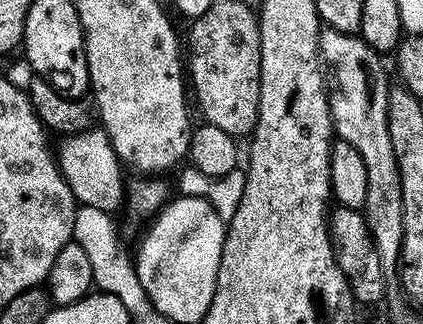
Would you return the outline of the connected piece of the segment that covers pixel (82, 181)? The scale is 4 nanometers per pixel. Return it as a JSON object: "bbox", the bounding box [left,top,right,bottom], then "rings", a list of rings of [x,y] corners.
{"bbox":[57,127,125,214],"rings":[[[92,127],[90,129],[81,129],[70,135],[64,136],[63,141],[57,145],[57,160],[59,170],[63,172],[65,183],[73,191],[76,202],[79,205],[88,205],[89,207],[101,207],[106,213],[114,214],[115,208],[122,206],[125,201],[125,178],[123,179],[124,166],[121,164],[119,156],[115,154],[115,149],[111,146],[111,140],[102,127]]]}

